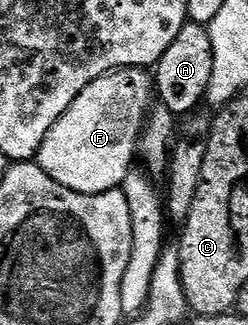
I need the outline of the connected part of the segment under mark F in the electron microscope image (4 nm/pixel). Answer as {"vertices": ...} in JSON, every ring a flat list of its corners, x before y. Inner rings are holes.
{"vertices":[[119,68,90,82,46,134,38,157,41,170,78,194,117,191,133,171,132,159,137,159,140,133,153,104,154,80,145,69]]}

